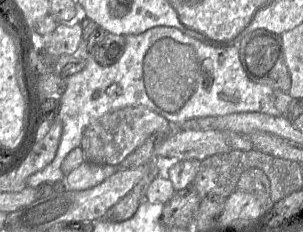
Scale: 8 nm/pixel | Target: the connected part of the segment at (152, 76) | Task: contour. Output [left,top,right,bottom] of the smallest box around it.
[27,26,281,188]

